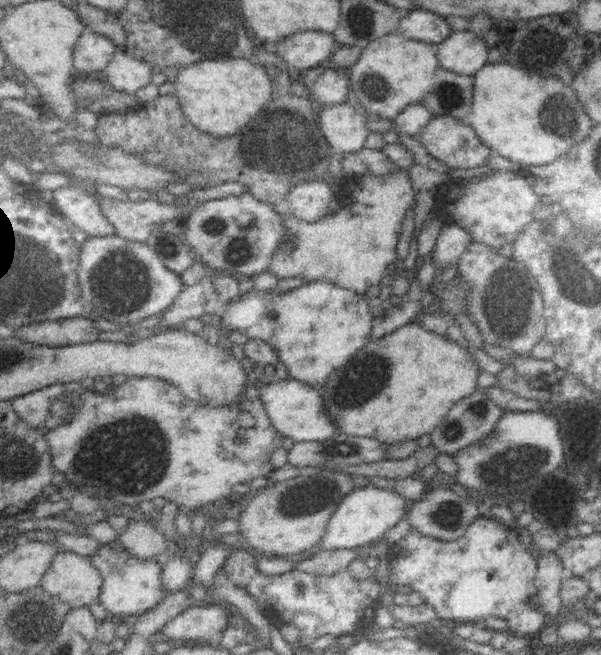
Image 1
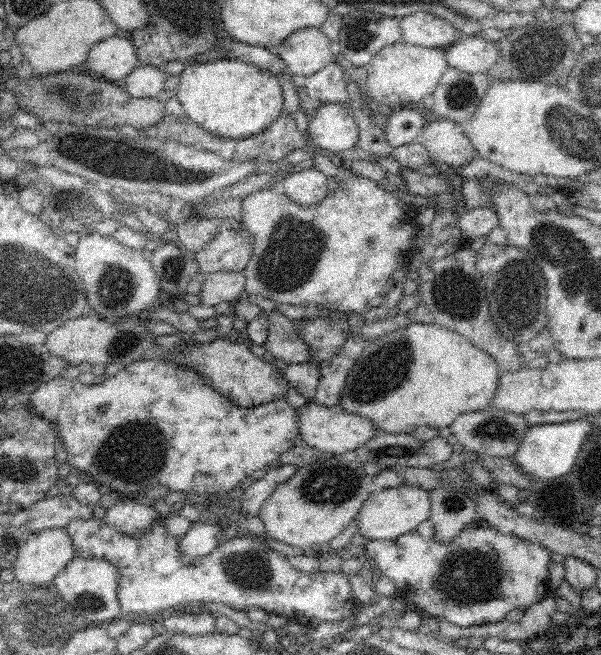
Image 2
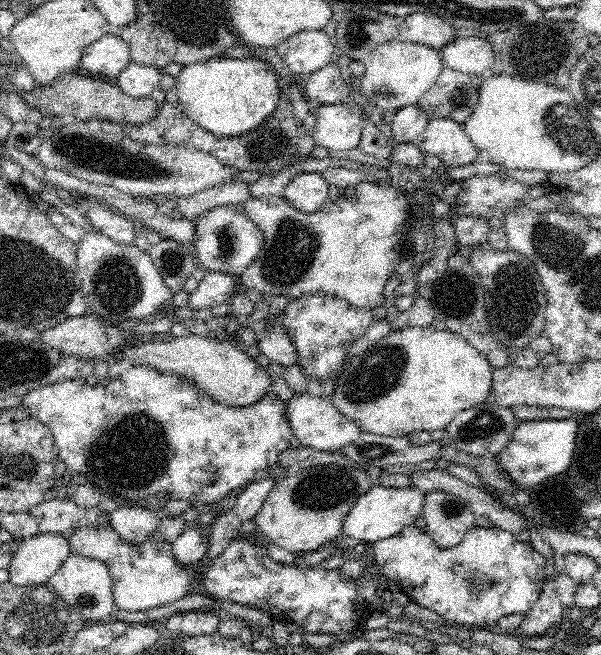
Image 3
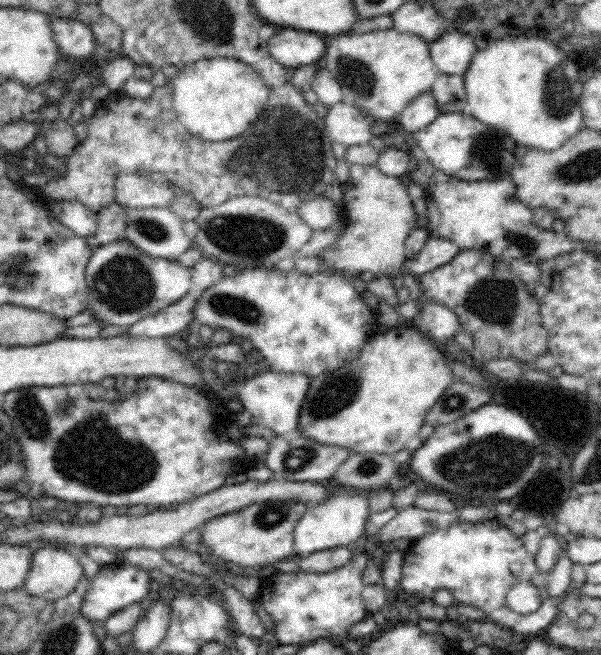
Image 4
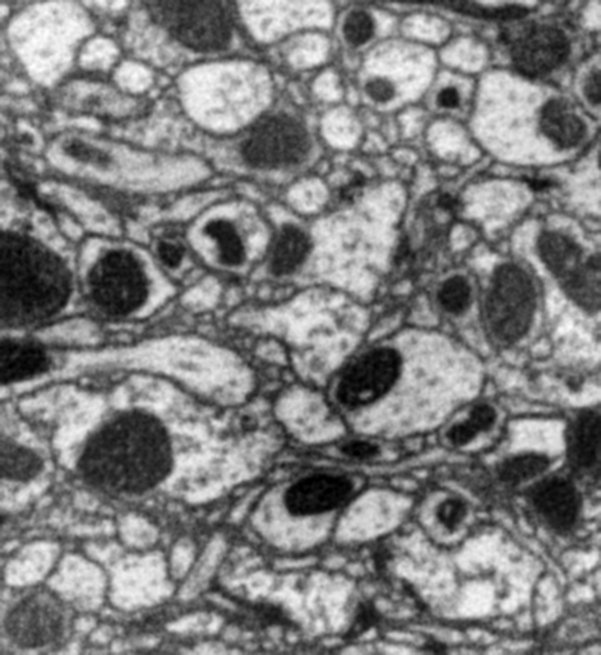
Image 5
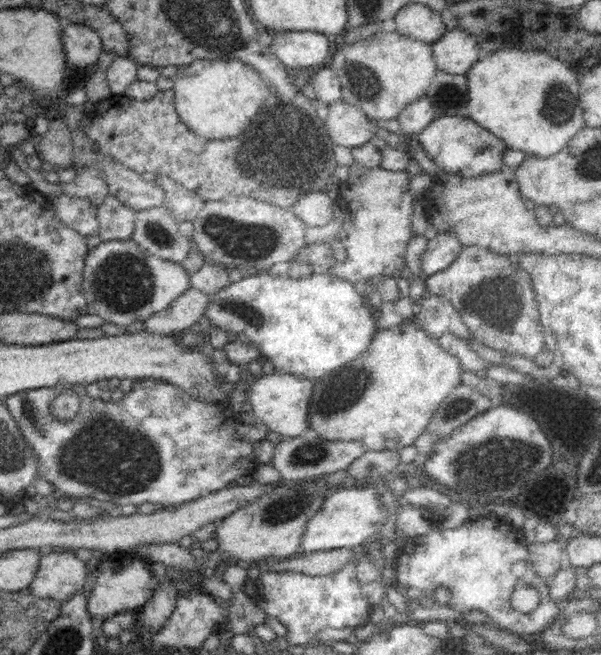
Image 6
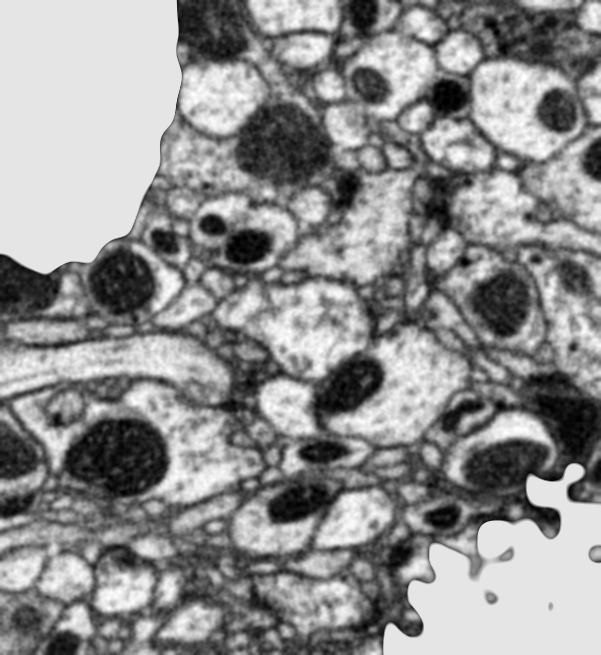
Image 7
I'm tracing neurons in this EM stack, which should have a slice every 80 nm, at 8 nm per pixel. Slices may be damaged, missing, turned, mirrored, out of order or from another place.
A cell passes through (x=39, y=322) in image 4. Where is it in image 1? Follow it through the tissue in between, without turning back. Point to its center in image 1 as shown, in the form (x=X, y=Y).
(x=71, y=331)

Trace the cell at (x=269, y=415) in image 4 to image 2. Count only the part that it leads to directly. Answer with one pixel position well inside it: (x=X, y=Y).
(x=331, y=431)

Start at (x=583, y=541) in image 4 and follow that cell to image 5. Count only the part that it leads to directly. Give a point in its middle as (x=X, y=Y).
(x=578, y=562)

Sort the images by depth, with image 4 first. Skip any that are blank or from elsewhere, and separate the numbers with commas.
4, 6, 7, 1, 5, 3, 2

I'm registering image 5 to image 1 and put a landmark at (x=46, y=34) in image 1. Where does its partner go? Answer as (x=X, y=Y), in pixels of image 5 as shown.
(x=46, y=34)

